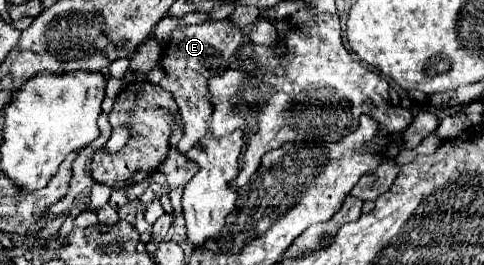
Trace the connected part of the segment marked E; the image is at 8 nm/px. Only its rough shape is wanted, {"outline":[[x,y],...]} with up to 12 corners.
{"outline":[[229,17],[175,27],[161,85],[175,95],[189,151],[211,125],[207,77],[245,33]]}

